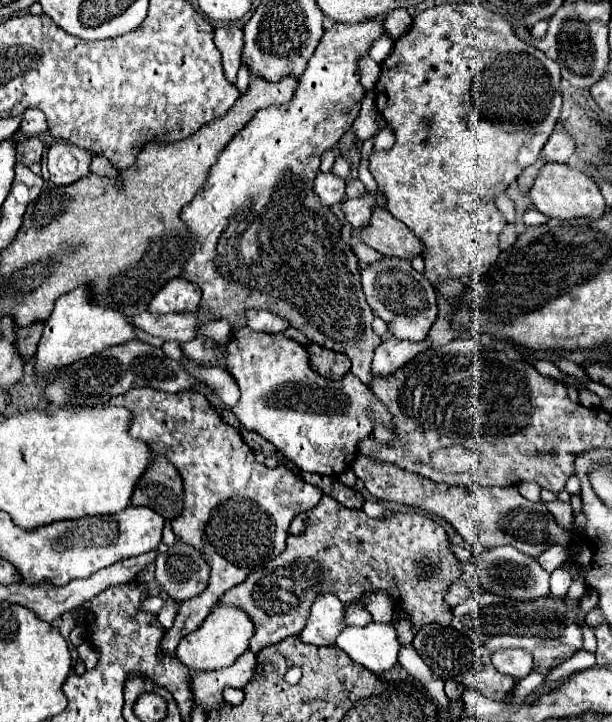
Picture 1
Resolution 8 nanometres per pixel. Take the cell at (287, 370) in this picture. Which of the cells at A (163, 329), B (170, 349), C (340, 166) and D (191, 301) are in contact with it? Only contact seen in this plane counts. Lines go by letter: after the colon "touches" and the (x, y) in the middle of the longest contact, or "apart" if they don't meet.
A: touches (189, 340)
B: touches (184, 352)
C: apart
D: apart

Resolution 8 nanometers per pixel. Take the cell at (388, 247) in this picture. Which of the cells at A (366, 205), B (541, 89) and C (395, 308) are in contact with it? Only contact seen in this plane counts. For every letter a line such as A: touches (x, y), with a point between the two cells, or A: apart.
A: touches (369, 220)
B: touches (408, 228)
C: touches (399, 258)

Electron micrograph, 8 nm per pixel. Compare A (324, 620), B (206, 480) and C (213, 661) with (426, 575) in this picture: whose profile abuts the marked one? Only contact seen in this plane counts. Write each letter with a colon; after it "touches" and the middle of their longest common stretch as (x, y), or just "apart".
A: touches (314, 600)
B: touches (254, 570)
C: touches (245, 614)

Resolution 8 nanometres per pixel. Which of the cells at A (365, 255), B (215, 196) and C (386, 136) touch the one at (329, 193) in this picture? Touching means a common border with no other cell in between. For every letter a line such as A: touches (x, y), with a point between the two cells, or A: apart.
A: apart
B: touches (316, 194)
C: apart

